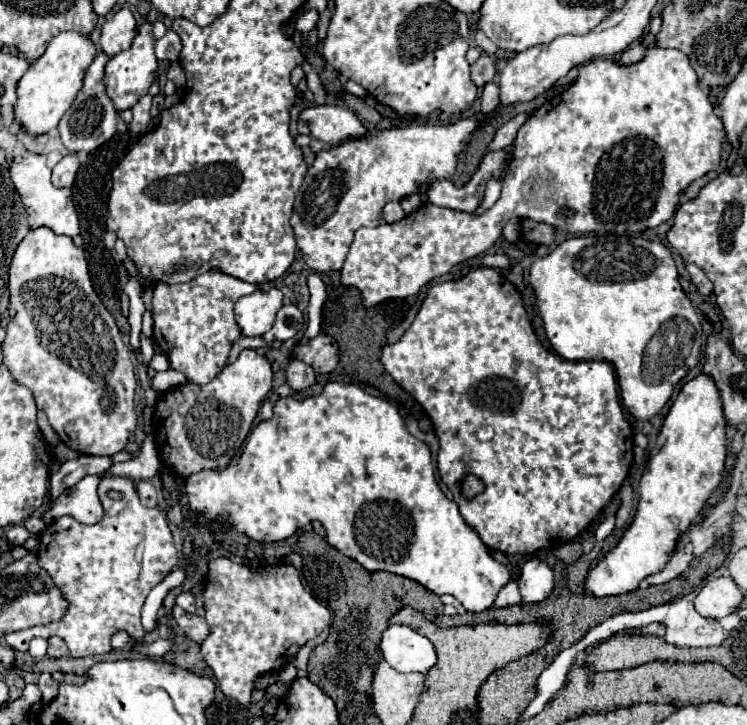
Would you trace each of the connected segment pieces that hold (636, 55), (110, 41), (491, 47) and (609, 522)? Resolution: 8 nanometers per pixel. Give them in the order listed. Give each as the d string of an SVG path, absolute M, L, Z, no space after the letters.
M633 42L633 44L617 58L617 62L619 62L619 64L631 64L631 62L641 60L643 54L645 54L645 46L641 46L639 42Z
M121 8L113 16L109 16L107 22L103 24L99 44L101 44L103 52L111 58L111 56L119 54L121 50L127 50L131 46L135 34L137 34L135 16L131 14L129 8Z
M481 30L475 32L475 42L477 42L477 46L479 46L481 50L485 50L489 56L495 54L495 50L497 50L497 46L495 46L495 44L493 44L493 42L491 42L491 40L481 32Z
M607 516L607 518L599 524L599 528L595 530L595 538L597 538L597 540L605 540L609 534L613 534L613 530L615 530L615 516Z

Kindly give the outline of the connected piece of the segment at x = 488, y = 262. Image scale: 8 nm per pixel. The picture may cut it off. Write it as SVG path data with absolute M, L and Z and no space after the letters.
M485 254L481 264L491 268L509 268L509 258L505 254Z

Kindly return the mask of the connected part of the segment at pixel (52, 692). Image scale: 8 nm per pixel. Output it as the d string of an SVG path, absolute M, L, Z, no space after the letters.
M43 672L41 676L39 676L39 688L41 688L41 692L43 692L43 702L45 704L49 704L57 694L59 694L59 682L49 674L49 672Z

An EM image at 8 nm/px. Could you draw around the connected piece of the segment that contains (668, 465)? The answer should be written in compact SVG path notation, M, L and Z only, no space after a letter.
M699 374L689 380L681 388L661 426L657 440L663 440L663 446L653 450L641 476L635 518L611 552L589 570L583 582L585 594L599 598L627 594L637 590L641 580L665 568L681 534L689 530L691 522L699 516L705 502L723 480L727 456L725 426L721 396L711 376Z

